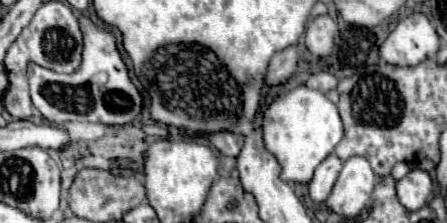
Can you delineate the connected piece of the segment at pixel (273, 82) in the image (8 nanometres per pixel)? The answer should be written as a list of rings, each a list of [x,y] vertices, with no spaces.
[[[291,46],[287,50],[283,50],[281,54],[275,54],[273,60],[269,62],[267,74],[265,74],[265,86],[279,86],[283,82],[287,82],[287,78],[295,72],[297,68],[297,46]]]

